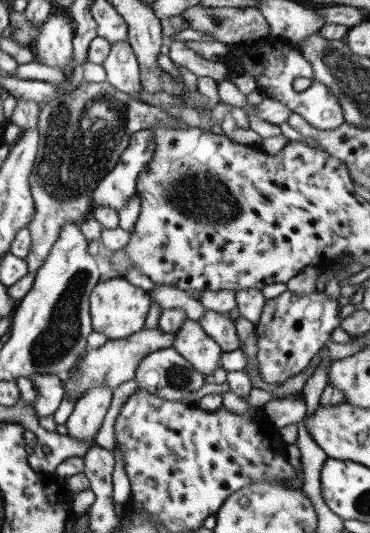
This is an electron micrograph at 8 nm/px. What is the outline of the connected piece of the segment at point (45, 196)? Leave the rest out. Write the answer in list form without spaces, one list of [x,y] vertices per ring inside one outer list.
[[[85,81],[75,87],[46,104],[39,115],[40,143],[29,179],[35,203],[33,218],[27,225],[31,233],[31,246],[25,259],[29,272],[36,272],[44,263],[63,225],[84,220],[88,209],[93,207],[93,191],[114,169],[133,133],[152,125],[189,127],[158,106],[132,99],[111,83]]]

